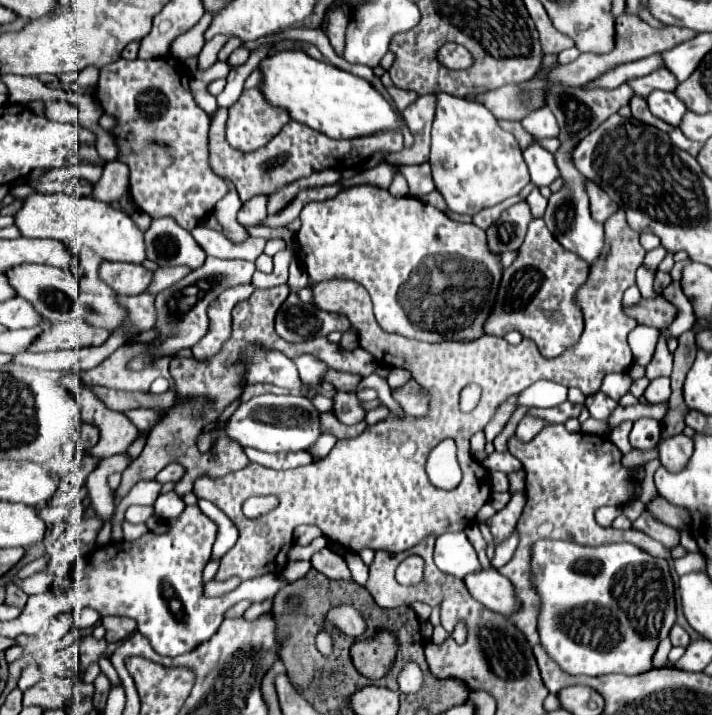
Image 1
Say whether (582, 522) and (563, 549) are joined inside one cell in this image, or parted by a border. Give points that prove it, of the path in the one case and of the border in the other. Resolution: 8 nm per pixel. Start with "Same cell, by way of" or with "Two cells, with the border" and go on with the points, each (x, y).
Two cells, with the border (540, 599), (529, 577), (530, 547), (532, 547), (534, 542), (541, 539), (573, 540), (578, 544), (593, 547), (620, 542), (633, 544)

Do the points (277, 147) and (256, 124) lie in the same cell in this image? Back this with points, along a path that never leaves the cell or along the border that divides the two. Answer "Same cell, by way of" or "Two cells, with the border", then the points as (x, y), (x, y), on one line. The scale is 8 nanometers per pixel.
Two cells, with the border (244, 152), (253, 152), (265, 146), (276, 134), (280, 133), (280, 130), (290, 120)

